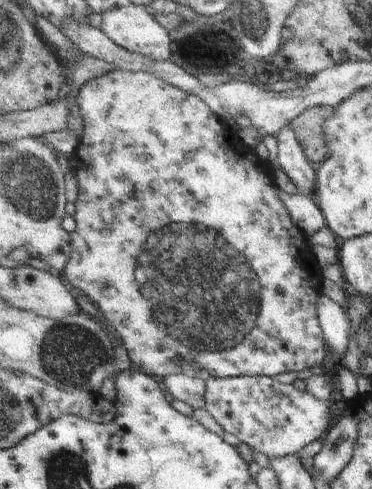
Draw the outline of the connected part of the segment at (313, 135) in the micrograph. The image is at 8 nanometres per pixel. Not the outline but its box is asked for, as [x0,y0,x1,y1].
[289,106,335,167]

